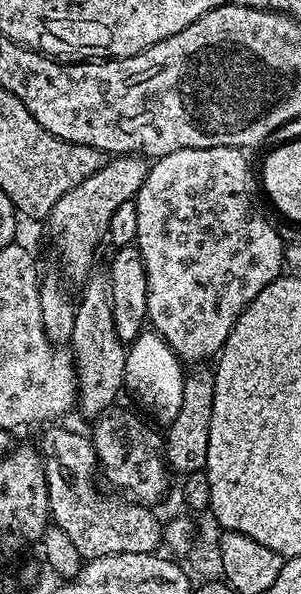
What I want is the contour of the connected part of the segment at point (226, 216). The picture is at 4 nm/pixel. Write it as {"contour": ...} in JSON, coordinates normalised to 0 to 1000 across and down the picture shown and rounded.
{"contour":[[[724,246],[721,249],[668,249],[664,253],[591,253],[561,256],[561,263],[518,266],[498,274],[482,303],[442,338],[455,350],[455,397],[445,412],[482,444],[488,466],[488,540],[498,554],[515,556],[575,586],[575,593],[611,613],[674,613],[684,603],[711,604],[738,589],[774,545],[801,532],[811,519],[844,505],[854,492],[880,485],[910,468],[930,466],[947,448],[947,407],[927,402],[927,394],[874,369],[867,355],[847,348],[834,327],[821,322],[821,266],[804,251],[777,246]]]}

